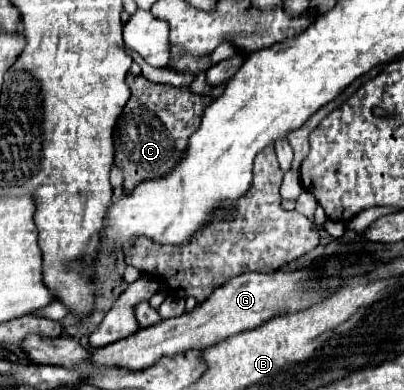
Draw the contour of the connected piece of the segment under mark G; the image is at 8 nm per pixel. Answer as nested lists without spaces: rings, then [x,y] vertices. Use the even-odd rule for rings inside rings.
[[[302,268],[296,272],[272,272],[272,274],[242,274],[220,286],[206,302],[198,304],[192,312],[178,318],[160,320],[154,326],[140,328],[130,338],[118,340],[104,348],[92,350],[92,362],[102,366],[124,366],[130,370],[144,370],[156,364],[164,356],[176,356],[186,350],[204,350],[222,342],[224,338],[252,330],[268,318],[282,312],[298,312],[312,306],[326,292],[318,292],[318,284],[312,286],[308,280],[314,276],[312,270]]]

